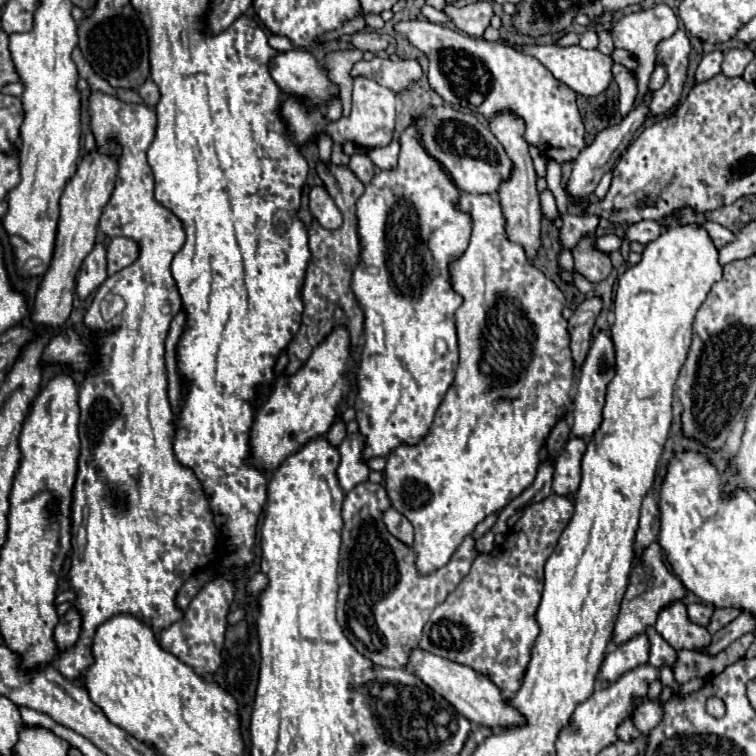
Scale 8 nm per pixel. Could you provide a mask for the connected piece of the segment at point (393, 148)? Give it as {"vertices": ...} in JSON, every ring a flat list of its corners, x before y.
{"vertices":[[394,140,392,144,384,148,372,148,368,150,368,156,380,170,392,170,398,164,398,154,400,154,400,142]]}

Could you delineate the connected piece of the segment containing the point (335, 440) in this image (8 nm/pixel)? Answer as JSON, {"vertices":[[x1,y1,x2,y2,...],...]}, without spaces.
{"vertices":[[338,420,338,422,334,422,332,424,332,428,328,430,328,440,334,444,334,446,338,446,344,438,346,438,346,422,342,422,342,420]]}

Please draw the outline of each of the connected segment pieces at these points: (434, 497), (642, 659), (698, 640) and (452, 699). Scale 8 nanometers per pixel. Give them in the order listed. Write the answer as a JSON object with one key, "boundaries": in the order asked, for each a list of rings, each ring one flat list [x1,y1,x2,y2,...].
{"boundaries":[[[462,192,456,208,460,212,470,214,472,218,472,236,470,236,470,246,464,250,464,254,456,260,452,260,450,264,450,284,454,288,456,294,460,294,464,298,462,306,456,310,456,330,458,330,458,346,460,346,460,364,456,370,456,378,454,384,450,386,450,390,446,392,440,408,436,410,434,422,428,430,428,434,416,442,416,444,402,444,398,448,394,448,388,458,386,458,386,492,388,498,392,502,392,508,396,508,402,516,406,516,412,526,414,526,414,544,412,550,416,554,416,568,418,574,428,576,436,570,440,570,442,566,448,564,448,560,452,558,452,554,456,552,456,548,462,544,462,540,466,536,470,536,476,528,476,524,480,524,486,516,500,512,508,502,512,502,520,492,524,492,536,478,536,470,540,464,540,448,542,442,546,440,550,428,554,426,554,422,558,418,562,418,566,412,572,410,572,398,570,398,570,390,574,384,574,362,570,358,570,338,568,338,568,330,566,330,566,320,562,318,562,308,564,308,564,294,558,290,558,286,548,280,524,254,524,248,520,244,514,244,512,240,508,240,506,234,506,220,504,220,504,212,500,208,500,202,494,200,490,194,466,194]],[[638,634,632,640,628,640,626,644,620,644,614,652,606,654,606,658,600,666,598,678,614,682,624,672,628,672,640,664,646,664,646,662,648,662,648,636]],[[674,602,664,608,656,620,656,632,674,648,674,650,704,650,708,648,712,636,706,628,692,624,682,602]],[[412,648,408,654,408,664,406,664,414,676,418,676,428,688,444,696,462,716,466,716,470,722,490,726,490,728,504,728,504,726,518,726,524,722,520,712,504,700,502,692,494,686,494,682,488,676,478,674,476,670,462,666,458,662,452,662,448,658,436,656,432,652,424,652,422,648]]]}

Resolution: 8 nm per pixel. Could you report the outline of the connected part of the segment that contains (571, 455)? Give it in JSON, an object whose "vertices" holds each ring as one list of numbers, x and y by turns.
{"vertices":[[572,436,568,440,568,444,556,456,554,482,552,482,552,490,556,494,568,496,568,494,576,492,576,488,580,484,580,462,584,456,584,448,586,448,586,444,580,438]]}

